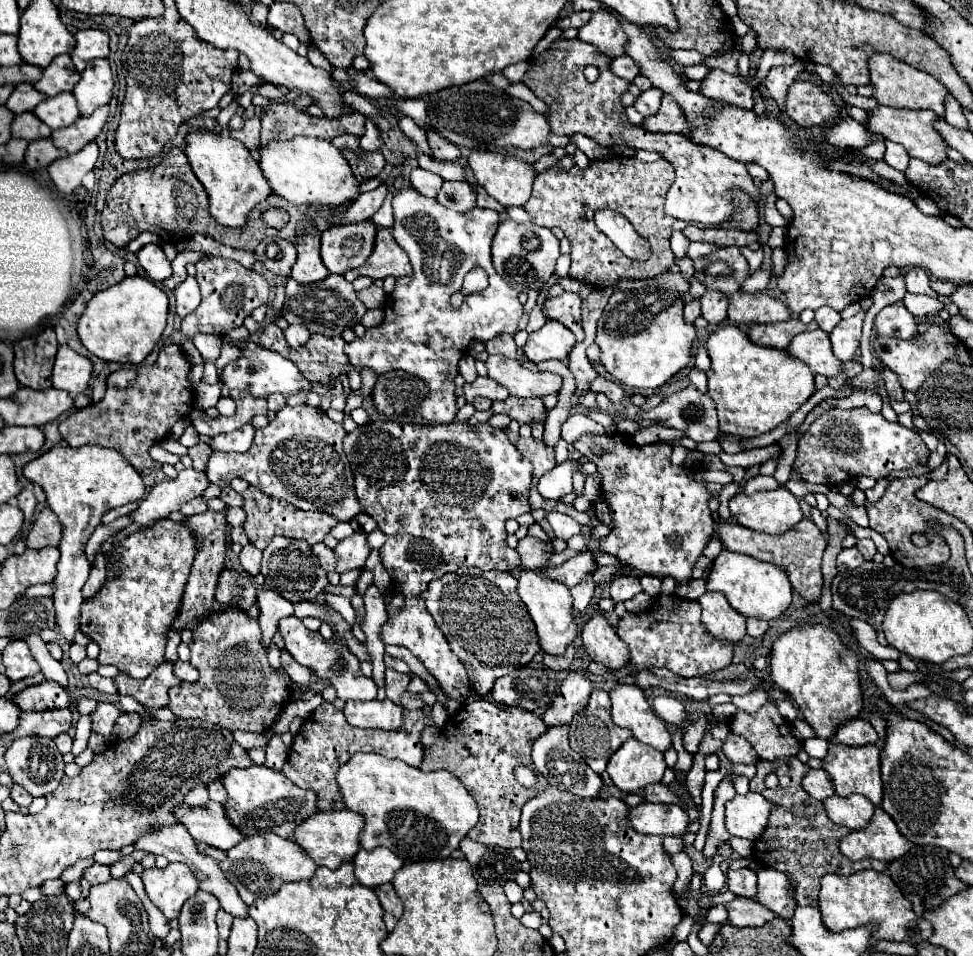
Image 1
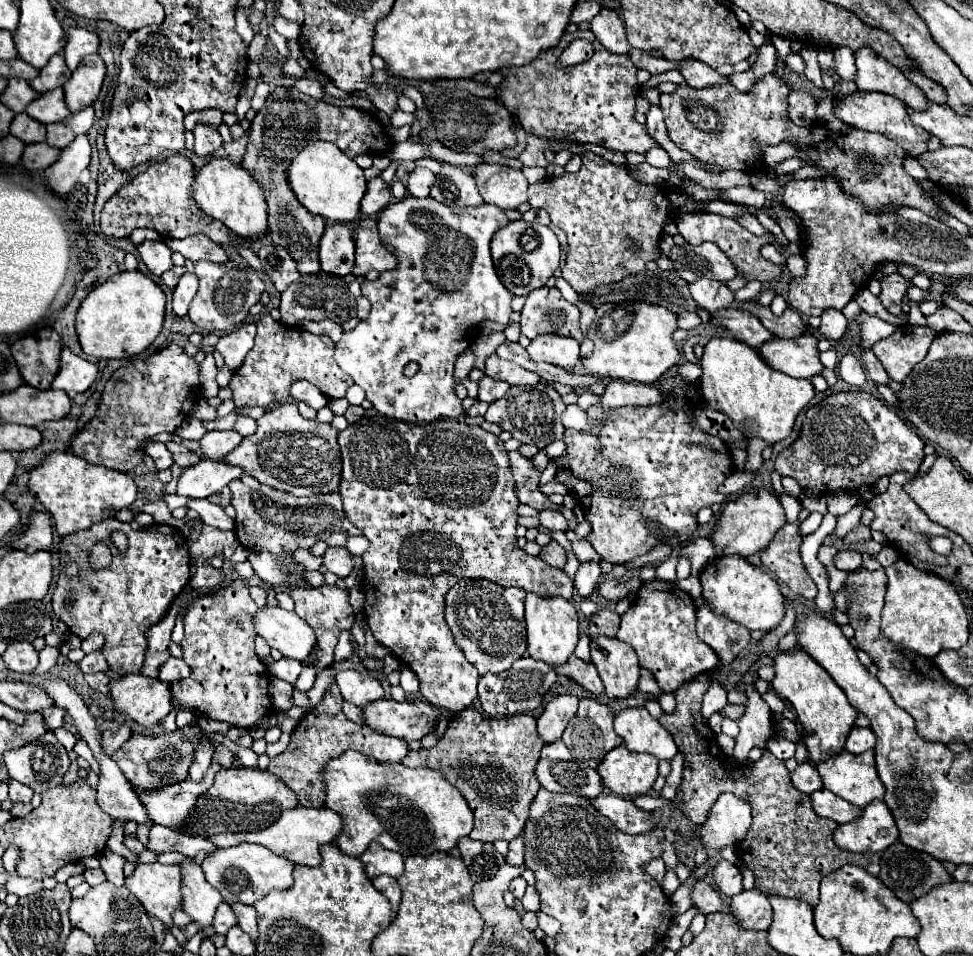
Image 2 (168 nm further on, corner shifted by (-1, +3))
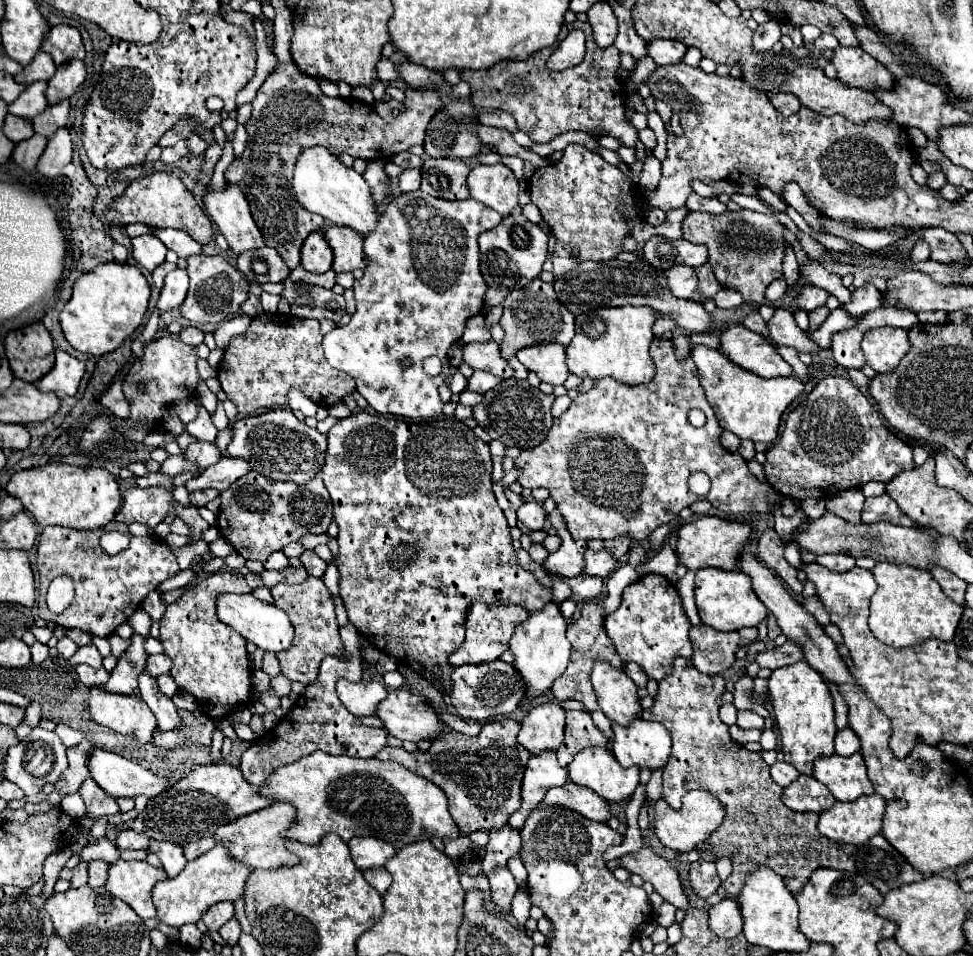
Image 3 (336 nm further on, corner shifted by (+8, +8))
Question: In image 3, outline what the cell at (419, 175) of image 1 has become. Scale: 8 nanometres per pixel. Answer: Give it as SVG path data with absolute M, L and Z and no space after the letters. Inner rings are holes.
M405 169L399 177L399 189L403 193L407 191L417 191L419 189L419 183L421 183L421 171L419 169Z

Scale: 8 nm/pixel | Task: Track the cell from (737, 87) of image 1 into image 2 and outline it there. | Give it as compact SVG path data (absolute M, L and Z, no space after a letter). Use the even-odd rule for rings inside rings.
M684 60L680 62L680 72L686 78L686 82L692 88L706 88L706 86L720 86L720 84L730 84L728 76L718 74L714 68L708 68L700 60Z

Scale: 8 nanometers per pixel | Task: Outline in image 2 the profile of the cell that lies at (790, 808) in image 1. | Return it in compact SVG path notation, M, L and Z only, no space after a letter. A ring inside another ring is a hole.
M698 676L692 682L680 686L674 692L676 712L664 714L660 718L660 724L674 736L678 748L684 752L684 774L678 794L686 800L686 804L682 804L680 810L694 824L702 824L706 820L708 808L712 808L714 800L722 792L728 790L738 798L748 800L752 804L754 822L748 830L748 836L740 844L736 844L736 854L754 872L756 886L770 896L796 898L808 902L810 906L816 906L820 880L846 864L860 866L878 876L880 856L848 854L846 850L838 848L832 840L838 824L834 820L824 820L822 816L816 816L816 812L812 812L810 796L792 786L790 770L784 766L784 760L778 760L770 750L764 750L762 758L754 762L752 768L746 768L742 764L732 766L732 762L728 762L728 758L720 752L716 736L710 730L708 722L700 716L702 696L708 686L710 680L706 676Z

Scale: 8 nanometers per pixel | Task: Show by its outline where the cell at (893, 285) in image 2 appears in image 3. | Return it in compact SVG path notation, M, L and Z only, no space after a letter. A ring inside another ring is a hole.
M865 283L863 287L855 289L851 293L851 301L849 303L841 303L841 307L849 315L865 315L865 313L873 311L875 307L881 307L881 291L875 285Z

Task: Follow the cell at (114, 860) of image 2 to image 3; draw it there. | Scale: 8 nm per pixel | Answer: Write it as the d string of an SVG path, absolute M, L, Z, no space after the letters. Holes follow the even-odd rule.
M89 861L89 887L103 887L107 881L107 863L105 861Z

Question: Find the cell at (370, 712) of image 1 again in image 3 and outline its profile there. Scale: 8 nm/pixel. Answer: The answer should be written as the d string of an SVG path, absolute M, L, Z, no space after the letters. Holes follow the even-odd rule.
M407 689L389 691L377 709L377 717L381 717L385 729L401 741L417 743L423 739L439 739L441 733L447 731L435 709Z

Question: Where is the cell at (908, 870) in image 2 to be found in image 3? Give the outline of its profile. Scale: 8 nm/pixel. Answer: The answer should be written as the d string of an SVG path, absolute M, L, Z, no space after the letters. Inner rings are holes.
M875 835L867 843L857 847L855 855L857 873L863 875L883 895L905 883L921 881L927 875L915 871L883 835Z

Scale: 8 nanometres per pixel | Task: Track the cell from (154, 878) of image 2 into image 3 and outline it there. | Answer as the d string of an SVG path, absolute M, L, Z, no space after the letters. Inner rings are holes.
M117 859L109 865L109 877L105 889L117 899L125 901L141 919L155 917L155 905L151 901L151 889L157 881L167 879L163 869L151 867L147 861Z

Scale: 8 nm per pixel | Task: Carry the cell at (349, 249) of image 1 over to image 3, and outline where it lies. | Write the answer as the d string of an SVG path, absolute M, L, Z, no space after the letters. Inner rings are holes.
M321 231L311 233L301 247L301 267L311 273L325 273L331 269L333 251L323 239Z

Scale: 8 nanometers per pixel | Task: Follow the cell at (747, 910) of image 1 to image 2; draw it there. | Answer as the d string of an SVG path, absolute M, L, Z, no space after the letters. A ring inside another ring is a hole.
M698 880L694 884L694 890L692 890L692 902L698 906L698 910L702 914L712 914L712 912L732 912L730 910L730 904L726 904L722 898L720 898L720 892L716 892L710 884L706 884L704 880Z

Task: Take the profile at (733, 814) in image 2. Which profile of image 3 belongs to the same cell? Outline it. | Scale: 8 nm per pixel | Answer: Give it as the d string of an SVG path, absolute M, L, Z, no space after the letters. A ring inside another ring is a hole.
M691 791L691 793L685 793L681 809L671 809L671 807L667 807L667 803L663 799L659 799L655 803L653 829L655 829L657 839L665 847L683 853L683 851L691 851L699 843L703 843L721 825L721 821L723 821L723 807L715 799L715 795L711 795L707 791Z

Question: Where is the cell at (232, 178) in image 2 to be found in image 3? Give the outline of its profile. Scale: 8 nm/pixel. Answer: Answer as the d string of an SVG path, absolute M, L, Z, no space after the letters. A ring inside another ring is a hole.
M227 185L225 191L207 191L205 211L235 255L265 245L263 235L251 217L249 203L237 185Z

